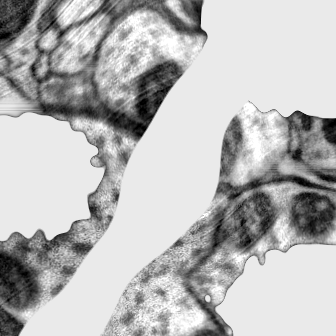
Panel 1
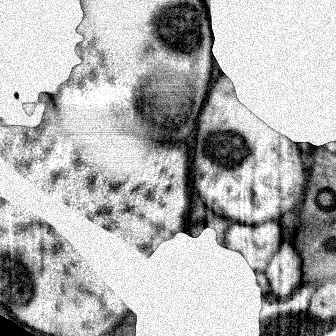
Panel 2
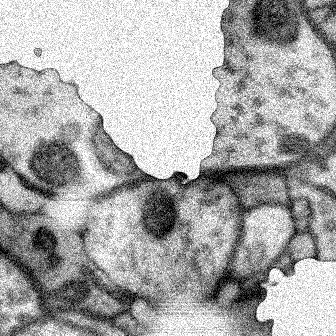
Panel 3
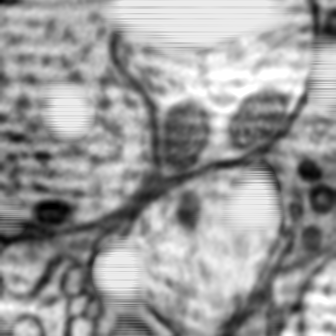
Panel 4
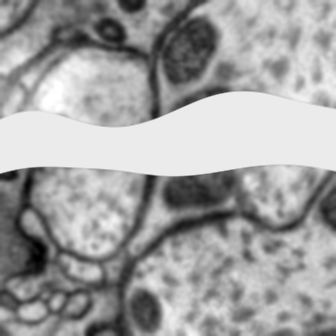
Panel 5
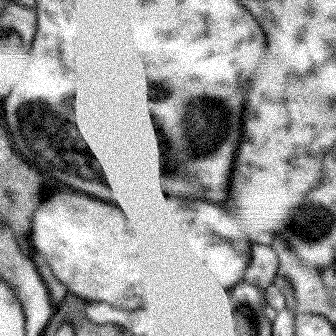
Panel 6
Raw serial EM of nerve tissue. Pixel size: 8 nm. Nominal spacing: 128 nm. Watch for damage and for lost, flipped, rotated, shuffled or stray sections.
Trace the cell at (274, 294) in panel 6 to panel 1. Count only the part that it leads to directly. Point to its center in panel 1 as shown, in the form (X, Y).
(48, 39)

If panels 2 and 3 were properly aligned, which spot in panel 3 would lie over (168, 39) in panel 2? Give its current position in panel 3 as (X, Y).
(57, 151)

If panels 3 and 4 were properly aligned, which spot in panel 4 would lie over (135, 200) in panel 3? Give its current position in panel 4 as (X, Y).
(206, 177)

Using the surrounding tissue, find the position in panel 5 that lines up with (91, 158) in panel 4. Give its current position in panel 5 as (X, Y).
(198, 273)

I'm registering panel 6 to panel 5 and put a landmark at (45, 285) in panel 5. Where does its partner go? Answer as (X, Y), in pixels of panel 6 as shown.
(264, 307)

